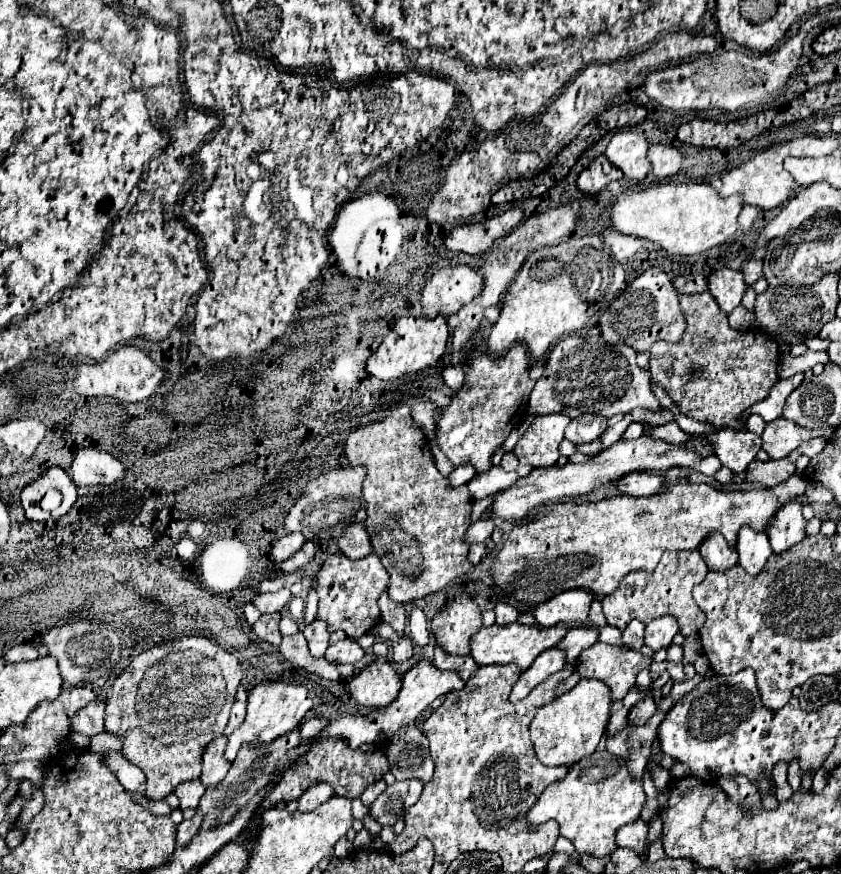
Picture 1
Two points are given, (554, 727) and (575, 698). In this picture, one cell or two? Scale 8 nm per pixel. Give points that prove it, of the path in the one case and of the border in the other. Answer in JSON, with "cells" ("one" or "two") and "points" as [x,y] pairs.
{"cells":"one","points":[[563,712]]}

